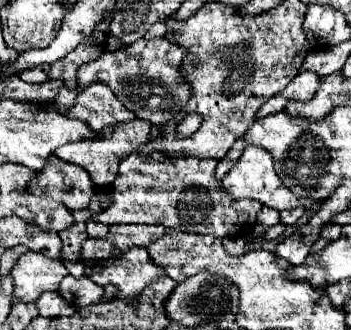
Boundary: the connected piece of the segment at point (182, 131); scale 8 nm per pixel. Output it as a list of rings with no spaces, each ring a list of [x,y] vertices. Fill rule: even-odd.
[[[188,115],[180,125],[178,125],[178,135],[180,137],[188,137],[190,133],[194,133],[200,125],[200,117],[198,115]]]

